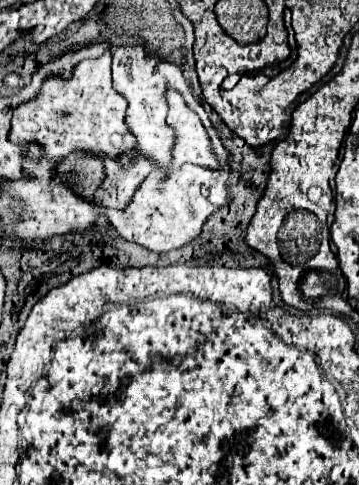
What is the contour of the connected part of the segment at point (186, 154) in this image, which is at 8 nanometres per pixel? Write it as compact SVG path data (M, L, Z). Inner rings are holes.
M177 91L167 93L167 101L169 101L167 121L177 131L177 145L173 151L169 171L179 169L179 165L183 165L183 163L217 167L217 159L211 151L209 135L207 135L203 123L199 121L199 117L185 105L183 97Z

